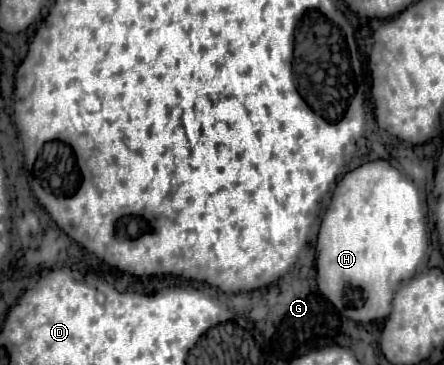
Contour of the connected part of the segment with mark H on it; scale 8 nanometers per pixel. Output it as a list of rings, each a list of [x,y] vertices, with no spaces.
[[[384,160],[370,162],[342,178],[324,218],[326,222],[322,220],[320,224],[316,244],[318,290],[336,306],[340,314],[352,318],[354,322],[378,322],[388,318],[392,310],[392,294],[396,294],[400,282],[416,276],[418,264],[422,262],[428,248],[418,188],[414,186],[412,180],[408,180],[388,162]]]

